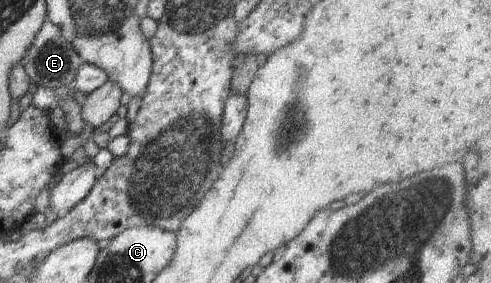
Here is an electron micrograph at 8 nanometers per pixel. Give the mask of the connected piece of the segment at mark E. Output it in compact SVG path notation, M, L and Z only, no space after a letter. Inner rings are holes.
M45 21L36 34L32 45L27 49L22 59L22 66L31 79L33 87L57 90L62 86L70 87L75 81L77 69L83 64L76 50L64 39L59 27Z

